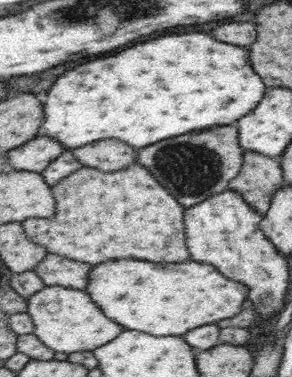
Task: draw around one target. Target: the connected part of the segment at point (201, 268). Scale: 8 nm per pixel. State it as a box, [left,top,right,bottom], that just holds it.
[87,260,249,336]

